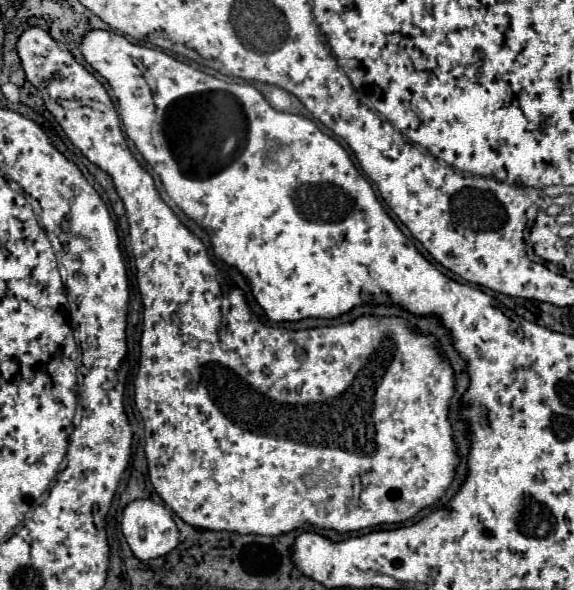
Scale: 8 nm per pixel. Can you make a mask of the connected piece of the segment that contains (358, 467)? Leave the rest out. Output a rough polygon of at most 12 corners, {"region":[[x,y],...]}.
{"region":[[41,28],[123,200],[149,478],[187,524],[399,524],[461,462],[399,316],[265,326]]}

